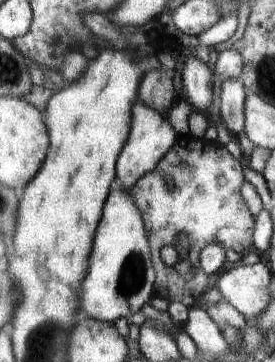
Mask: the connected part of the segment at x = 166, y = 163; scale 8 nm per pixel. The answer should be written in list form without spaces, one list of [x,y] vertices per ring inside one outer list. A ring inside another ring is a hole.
[[[189,132],[177,135],[173,148],[155,165],[155,169],[145,173],[131,187],[129,195],[147,225],[145,233],[155,275],[153,296],[168,302],[182,302],[187,308],[199,306],[203,293],[212,285],[211,277],[200,267],[201,249],[209,243],[218,242],[241,256],[254,251],[254,218],[240,191],[244,181],[244,168],[240,161],[219,140],[210,142]],[[168,179],[173,182],[170,189],[166,184]],[[179,236],[184,236],[190,244],[185,257],[195,269],[191,279],[181,278],[173,267],[165,265],[161,259],[161,249],[169,245],[176,247]]]

